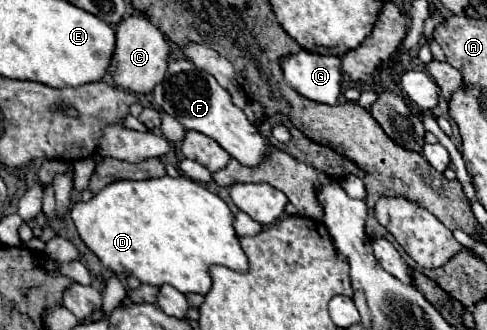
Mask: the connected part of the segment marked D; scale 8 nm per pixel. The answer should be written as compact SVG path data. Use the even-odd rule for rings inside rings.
M187 176L151 178L151 180L119 180L105 186L87 202L75 202L71 208L71 220L85 242L85 246L117 276L135 276L143 284L163 286L169 284L183 294L197 292L207 294L211 290L209 266L219 264L237 272L247 270L247 256L239 246L233 230L233 214L229 206L213 192L197 184Z

